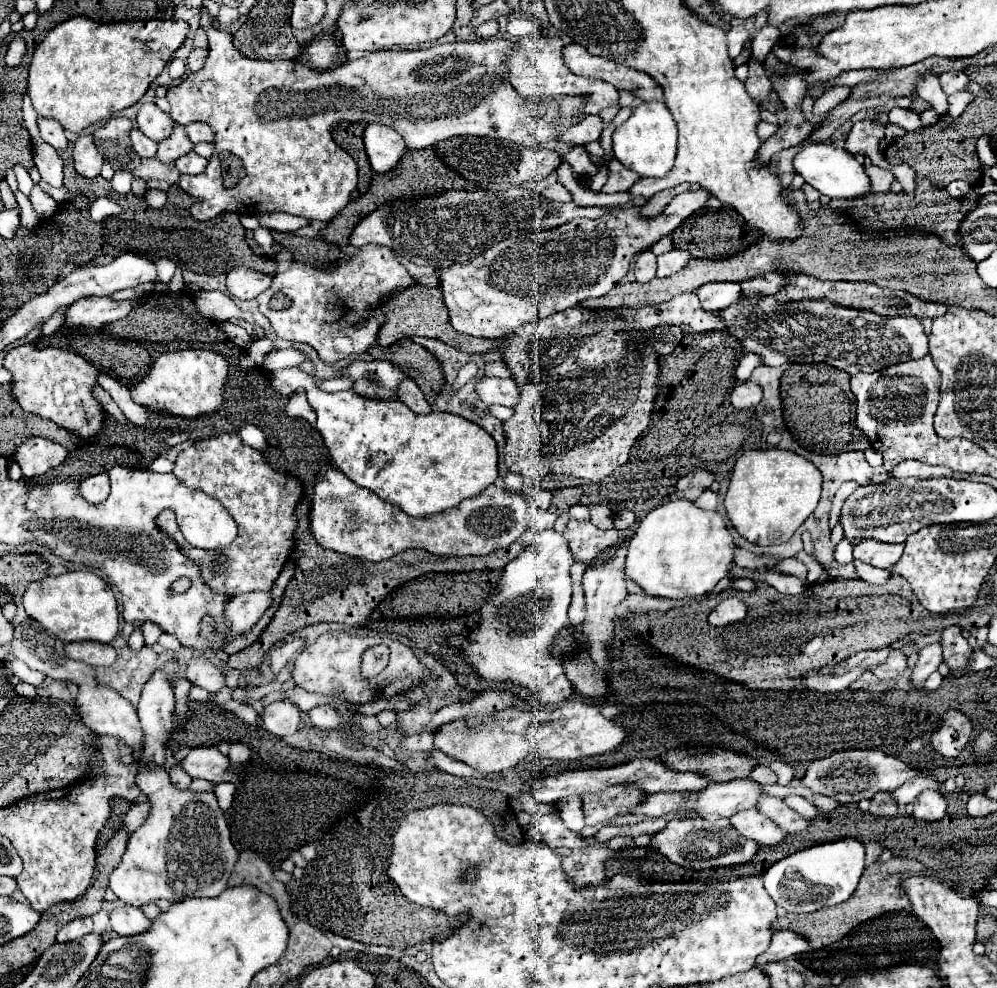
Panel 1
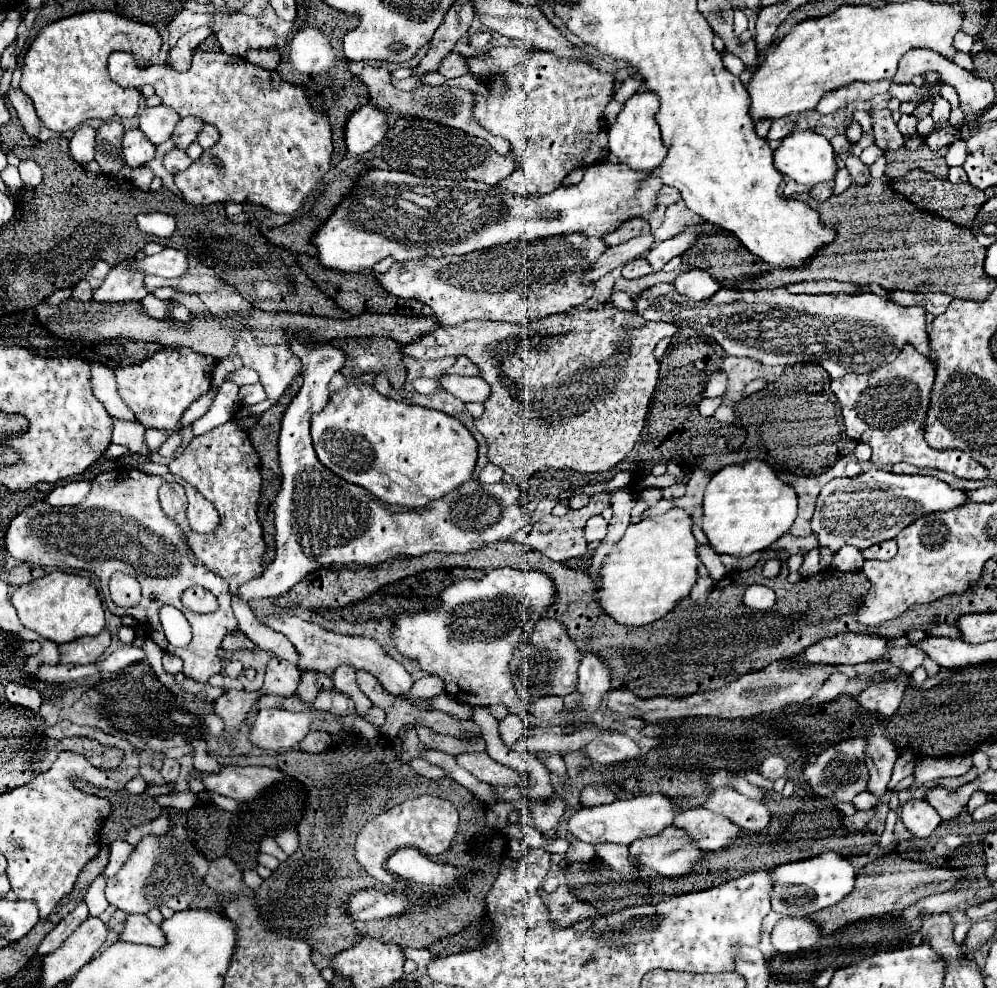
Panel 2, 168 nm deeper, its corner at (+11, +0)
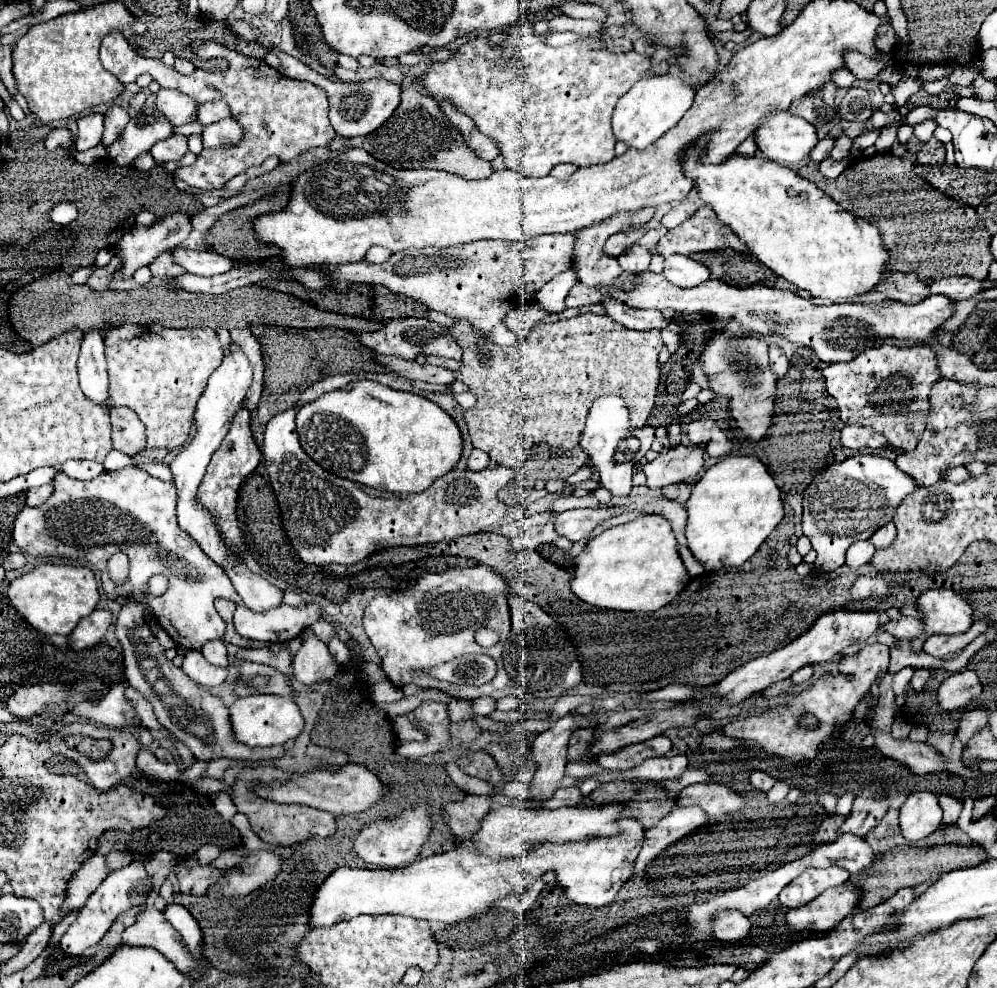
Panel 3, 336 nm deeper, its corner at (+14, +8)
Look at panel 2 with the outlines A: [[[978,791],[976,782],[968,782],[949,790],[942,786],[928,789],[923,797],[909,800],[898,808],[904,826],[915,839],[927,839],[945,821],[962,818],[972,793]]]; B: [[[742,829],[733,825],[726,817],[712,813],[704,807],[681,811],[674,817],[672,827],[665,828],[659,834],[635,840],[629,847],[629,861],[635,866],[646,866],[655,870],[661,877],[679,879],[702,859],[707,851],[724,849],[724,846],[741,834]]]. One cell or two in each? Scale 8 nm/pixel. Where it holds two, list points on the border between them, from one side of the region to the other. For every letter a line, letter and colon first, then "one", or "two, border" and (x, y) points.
A: two, border (923, 796), (935, 809), (944, 821)
B: two, border (672, 827), (675, 826), (680, 829), (694, 844), (706, 851)

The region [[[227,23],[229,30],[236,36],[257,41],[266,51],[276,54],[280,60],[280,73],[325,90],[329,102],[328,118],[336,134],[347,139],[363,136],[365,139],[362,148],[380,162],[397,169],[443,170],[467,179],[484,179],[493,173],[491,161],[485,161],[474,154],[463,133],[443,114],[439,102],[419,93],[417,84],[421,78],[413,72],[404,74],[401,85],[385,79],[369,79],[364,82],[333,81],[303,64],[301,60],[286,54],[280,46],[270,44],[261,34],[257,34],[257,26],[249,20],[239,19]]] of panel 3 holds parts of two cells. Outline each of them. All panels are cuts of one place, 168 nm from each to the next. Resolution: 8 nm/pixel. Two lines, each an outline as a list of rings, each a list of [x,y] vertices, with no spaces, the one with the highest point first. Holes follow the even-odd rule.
[[[239,19],[227,23],[229,30],[232,30],[236,36],[242,36],[244,40],[248,41],[257,41],[261,46],[266,48],[266,51],[276,54],[278,60],[280,60],[280,73],[293,79],[315,84],[325,90],[329,102],[328,118],[332,128],[340,136],[350,139],[372,134],[400,106],[401,86],[400,84],[396,84],[396,82],[385,79],[369,79],[364,82],[333,81],[329,77],[319,74],[319,72],[313,70],[307,64],[303,64],[301,60],[286,54],[280,46],[270,44],[261,34],[257,34],[257,26],[249,22],[249,20]]]
[[[413,72],[404,74],[404,80],[400,85],[400,106],[397,107],[389,119],[383,122],[382,126],[379,126],[372,134],[364,136],[362,148],[380,162],[389,164],[389,166],[397,169],[443,170],[467,179],[488,178],[494,171],[491,161],[485,161],[485,159],[479,158],[477,154],[474,154],[474,150],[469,148],[463,133],[456,129],[456,126],[443,114],[438,101],[434,101],[432,97],[423,97],[419,93],[417,84],[420,80],[421,78],[415,76]]]

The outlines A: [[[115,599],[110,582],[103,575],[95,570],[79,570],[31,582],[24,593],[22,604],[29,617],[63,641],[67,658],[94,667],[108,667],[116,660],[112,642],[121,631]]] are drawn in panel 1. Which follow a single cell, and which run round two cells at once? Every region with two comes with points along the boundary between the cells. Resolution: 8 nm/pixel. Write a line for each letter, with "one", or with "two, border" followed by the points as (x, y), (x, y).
A: two, border (64, 643), (76, 640), (93, 640), (111, 645)

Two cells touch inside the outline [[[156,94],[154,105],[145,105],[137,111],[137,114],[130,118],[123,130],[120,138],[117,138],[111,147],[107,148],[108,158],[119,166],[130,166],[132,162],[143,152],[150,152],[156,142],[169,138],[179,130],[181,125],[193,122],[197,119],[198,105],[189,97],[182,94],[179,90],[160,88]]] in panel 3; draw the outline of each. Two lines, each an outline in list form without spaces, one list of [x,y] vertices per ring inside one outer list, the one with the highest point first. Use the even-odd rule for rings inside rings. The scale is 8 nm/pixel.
[[[162,87],[160,89],[154,102],[155,109],[168,119],[176,131],[181,125],[197,119],[198,105],[189,95],[175,89]]]
[[[145,105],[130,118],[121,137],[107,148],[108,158],[119,166],[130,166],[137,156],[150,152],[156,142],[169,138],[175,132],[154,105]]]

